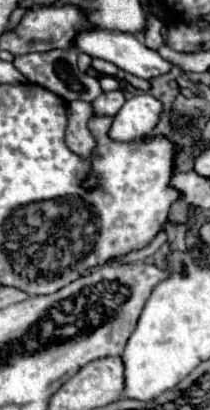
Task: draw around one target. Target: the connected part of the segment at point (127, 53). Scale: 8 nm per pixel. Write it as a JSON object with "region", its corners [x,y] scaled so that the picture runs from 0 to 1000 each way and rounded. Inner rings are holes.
{"region":[[[433,68],[433,73],[405,73],[405,78],[376,78],[367,93],[357,93],[357,117],[376,127],[414,127],[424,137],[443,141],[481,141],[481,146],[510,146],[529,156],[548,156],[557,166],[633,180],[633,185],[662,185],[662,190],[690,190],[690,195],[719,195],[738,185],[767,185],[767,180],[795,180],[824,156],[786,141],[767,141],[738,122],[719,122],[710,112],[681,107],[681,98],[643,93],[633,83],[595,83],[595,78],[548,78],[548,73],[490,73],[490,68]]]}

